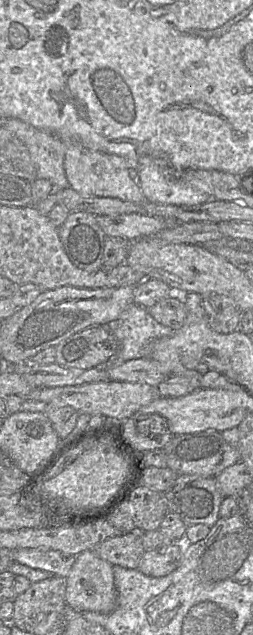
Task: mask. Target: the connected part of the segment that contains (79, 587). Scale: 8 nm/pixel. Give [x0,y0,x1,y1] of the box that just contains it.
[65,550,117,614]

